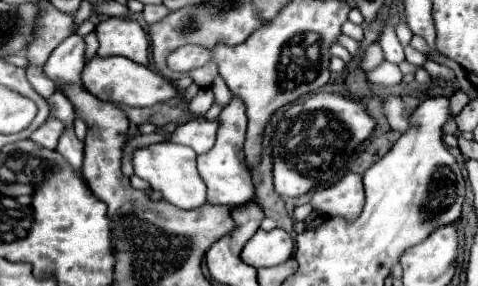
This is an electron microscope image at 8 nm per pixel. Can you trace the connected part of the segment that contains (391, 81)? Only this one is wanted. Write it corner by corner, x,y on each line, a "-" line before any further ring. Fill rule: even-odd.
384,61
382,65
378,65
376,69
367,73
367,78
369,81
376,84
393,86
402,81
402,72
398,65

